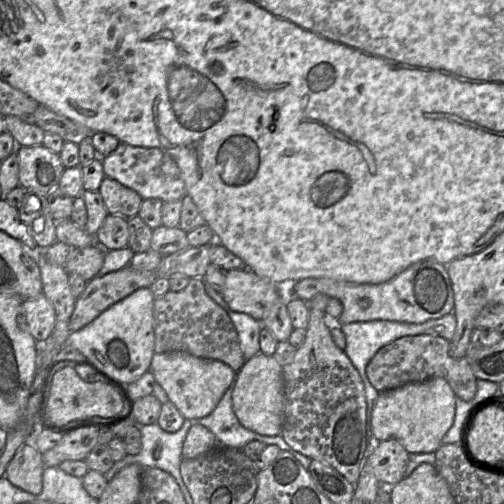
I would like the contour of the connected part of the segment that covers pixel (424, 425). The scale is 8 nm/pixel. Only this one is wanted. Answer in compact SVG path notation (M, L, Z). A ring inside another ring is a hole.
M441 377L379 392L372 411L372 434L379 442L397 440L410 454L435 453L453 425L455 409L455 393Z

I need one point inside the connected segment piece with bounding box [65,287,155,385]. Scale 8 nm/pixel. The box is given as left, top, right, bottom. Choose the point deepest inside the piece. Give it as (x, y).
(120, 341)

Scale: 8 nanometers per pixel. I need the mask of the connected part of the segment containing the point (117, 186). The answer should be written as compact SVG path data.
M106 176L98 192L109 214L120 215L126 219L137 215L143 201L137 192Z

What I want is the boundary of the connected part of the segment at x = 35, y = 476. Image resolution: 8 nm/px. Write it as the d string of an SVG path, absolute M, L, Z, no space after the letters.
M32 442L25 443L8 463L4 476L19 489L39 494L44 470L42 454Z

